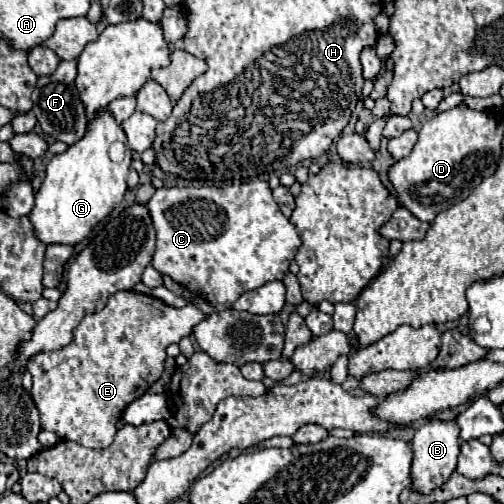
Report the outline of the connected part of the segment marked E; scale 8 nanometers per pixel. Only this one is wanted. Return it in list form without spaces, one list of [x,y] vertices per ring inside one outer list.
[[[132,290],[116,292],[108,298],[100,312],[84,316],[84,320],[74,328],[72,342],[64,348],[52,352],[38,352],[26,364],[32,374],[32,398],[40,410],[40,420],[44,430],[56,432],[60,438],[74,440],[88,448],[104,448],[112,442],[116,434],[116,422],[122,410],[136,398],[140,398],[164,372],[166,346],[180,342],[182,336],[190,336],[192,328],[204,320],[204,312],[194,304],[184,308],[172,308],[150,294],[140,294]]]

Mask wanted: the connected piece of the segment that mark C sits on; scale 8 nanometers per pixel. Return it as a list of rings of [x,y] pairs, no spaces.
[[[258,177],[222,186],[210,184],[200,188],[158,188],[148,202],[148,210],[156,228],[154,268],[188,288],[192,294],[208,300],[216,310],[228,310],[232,302],[236,302],[248,290],[260,288],[272,280],[284,280],[290,262],[302,246],[294,224],[280,212],[280,206],[274,202],[268,182]]]

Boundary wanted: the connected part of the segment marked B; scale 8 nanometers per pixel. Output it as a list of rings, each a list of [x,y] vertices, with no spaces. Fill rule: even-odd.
[[[430,420],[424,426],[416,428],[416,434],[412,438],[412,468],[410,468],[410,480],[412,480],[412,490],[420,494],[430,494],[436,488],[440,488],[450,474],[456,470],[458,454],[460,454],[460,444],[458,444],[458,426],[456,422],[440,422],[440,420]]]

